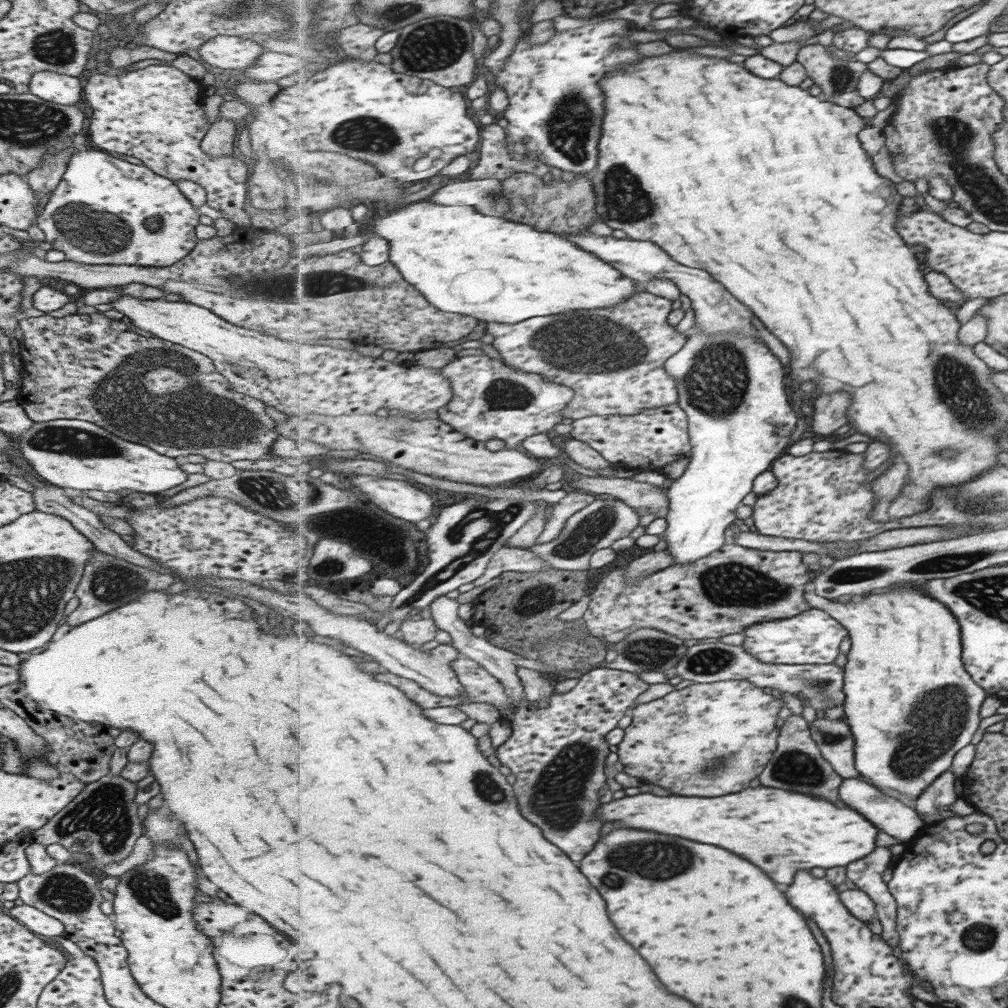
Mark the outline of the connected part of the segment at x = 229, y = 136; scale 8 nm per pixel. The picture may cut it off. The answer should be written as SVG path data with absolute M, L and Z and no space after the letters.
M218 118L215 123L208 125L208 131L201 139L200 149L213 159L219 159L224 154L234 153L239 125L238 122Z

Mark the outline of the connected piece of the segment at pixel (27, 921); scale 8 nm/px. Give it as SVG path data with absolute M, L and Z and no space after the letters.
M22 903L19 906L14 905L6 912L11 918L25 926L25 929L29 930L32 934L56 940L64 936L65 930L61 922L43 914L43 912L36 908Z

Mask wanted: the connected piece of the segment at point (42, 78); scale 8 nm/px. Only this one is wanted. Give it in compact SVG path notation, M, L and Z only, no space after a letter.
M50 70L32 72L27 82L29 94L60 105L77 105L81 90L77 77Z

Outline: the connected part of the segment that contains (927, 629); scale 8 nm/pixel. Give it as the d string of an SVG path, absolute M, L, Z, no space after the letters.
M899 582L882 594L853 598L839 604L807 589L806 598L811 608L826 610L850 632L851 647L844 667L846 701L843 707L844 718L852 727L856 740L856 769L877 788L893 790L917 800L936 778L953 766L959 748L971 742L979 724L979 708L985 690L981 690L963 670L959 660L959 622L947 606L927 596L915 582Z

